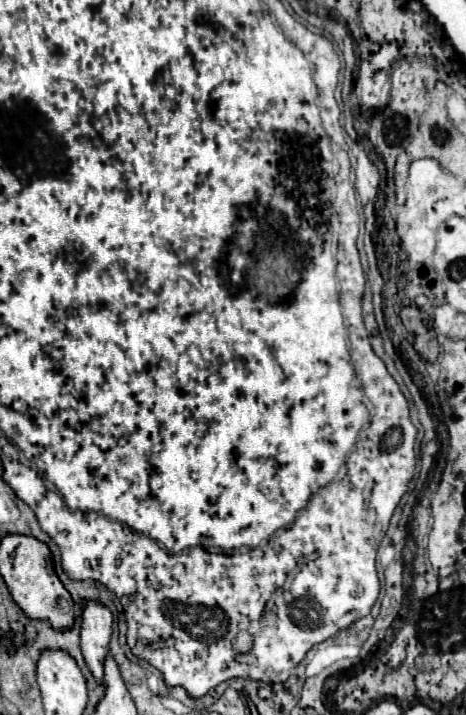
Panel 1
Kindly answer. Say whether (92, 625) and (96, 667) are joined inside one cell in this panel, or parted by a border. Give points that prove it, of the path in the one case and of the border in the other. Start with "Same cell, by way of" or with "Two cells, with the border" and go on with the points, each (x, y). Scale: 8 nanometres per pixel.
Same cell, by way of (94, 665)

